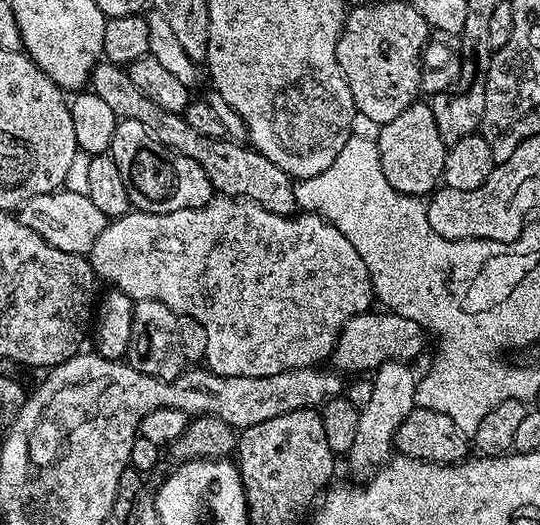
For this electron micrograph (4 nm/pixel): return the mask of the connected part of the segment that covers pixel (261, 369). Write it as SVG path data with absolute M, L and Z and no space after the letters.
M215 201L206 211L189 211L184 215L168 215L166 217L156 217L153 215L140 215L138 213L132 214L130 219L123 219L120 223L102 222L91 235L90 242L87 243L85 248L85 258L87 261L87 268L89 273L93 277L96 288L102 289L103 287L107 291L113 291L119 293L122 300L134 301L137 299L160 299L165 301L165 305L169 305L175 311L178 311L180 315L192 315L197 317L197 321L201 321L201 325L205 325L205 329L209 329L209 363L210 366L216 367L221 371L228 371L229 373L249 373L250 375L264 375L265 373L277 373L278 371L293 371L296 369L310 368L310 363L315 363L318 359L326 360L328 358L332 345L335 344L335 338L339 333L339 326L342 321L351 311L357 310L359 307L364 306L369 299L369 288L367 285L367 270L365 269L365 261L361 261L361 257L357 257L357 253L350 247L350 245L342 239L339 235L336 235L334 231L328 229L323 225L313 225L317 227L311 227L306 231L303 227L295 227L299 225L292 225L290 222L278 219L277 217L265 213L264 211L258 211L255 207L242 207L235 206L231 202Z

